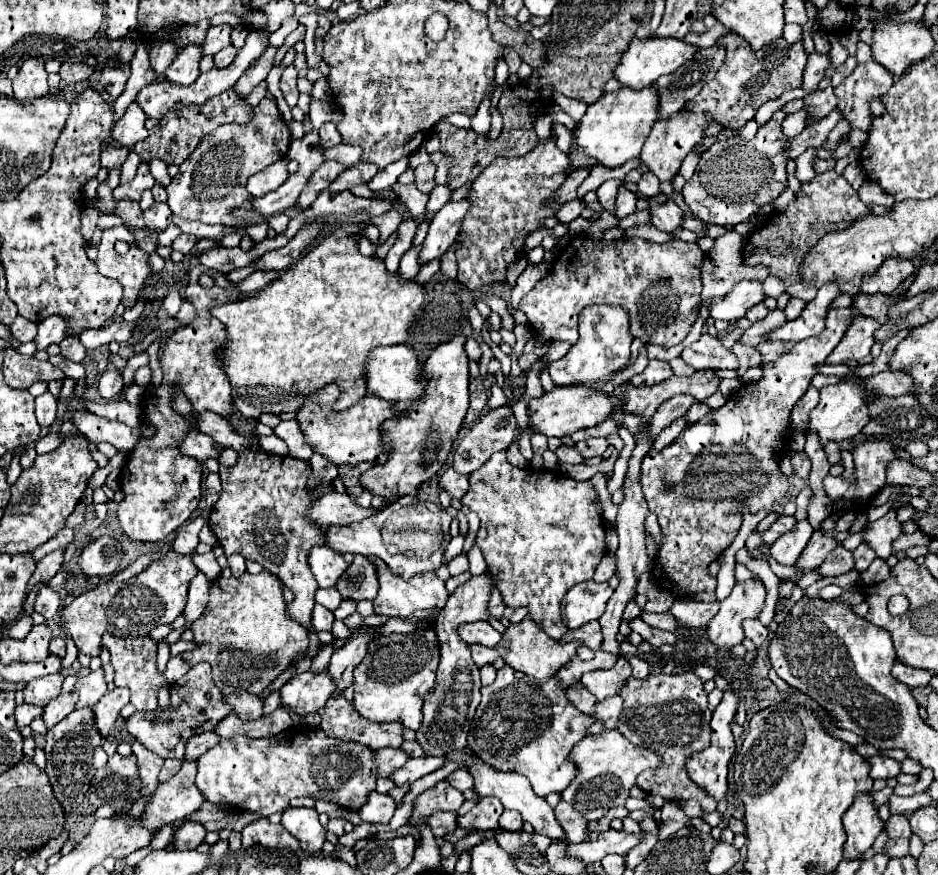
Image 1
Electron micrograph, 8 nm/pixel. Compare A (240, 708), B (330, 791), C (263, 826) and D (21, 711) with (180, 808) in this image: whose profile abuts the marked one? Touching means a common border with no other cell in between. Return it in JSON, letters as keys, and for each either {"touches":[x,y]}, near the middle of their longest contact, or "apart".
{"A":"apart","B":{"touches":[195,785]},"C":"apart","D":"apart"}

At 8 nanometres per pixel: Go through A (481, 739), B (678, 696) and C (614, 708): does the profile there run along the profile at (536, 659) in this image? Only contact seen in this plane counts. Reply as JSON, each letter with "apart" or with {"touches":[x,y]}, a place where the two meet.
{"A":{"touches":[527,674]},"B":"apart","C":"apart"}

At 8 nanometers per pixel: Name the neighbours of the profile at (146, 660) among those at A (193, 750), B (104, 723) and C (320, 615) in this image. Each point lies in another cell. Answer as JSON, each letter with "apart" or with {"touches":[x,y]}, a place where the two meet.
{"A":"apart","B":{"touches":[128,689]},"C":"apart"}

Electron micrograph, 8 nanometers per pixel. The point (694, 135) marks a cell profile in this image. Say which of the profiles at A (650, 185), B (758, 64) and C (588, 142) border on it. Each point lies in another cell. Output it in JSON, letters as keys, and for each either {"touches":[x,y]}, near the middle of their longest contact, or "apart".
{"A":{"touches":[654,175]},"B":{"touches":[698,112]},"C":{"touches":[646,139]}}

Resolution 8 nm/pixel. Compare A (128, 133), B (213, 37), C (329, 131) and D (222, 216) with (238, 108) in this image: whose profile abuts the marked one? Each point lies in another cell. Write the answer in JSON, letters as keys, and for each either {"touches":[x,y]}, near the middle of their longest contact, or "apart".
{"A":{"touches":[147,133]},"B":"apart","C":"apart","D":{"touches":[214,129]}}

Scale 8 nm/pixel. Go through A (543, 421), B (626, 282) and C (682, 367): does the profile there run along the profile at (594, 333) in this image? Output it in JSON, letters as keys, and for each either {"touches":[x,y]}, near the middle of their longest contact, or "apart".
{"A":{"touches":[565,384]},"B":{"touches":[603,304]},"C":"apart"}

